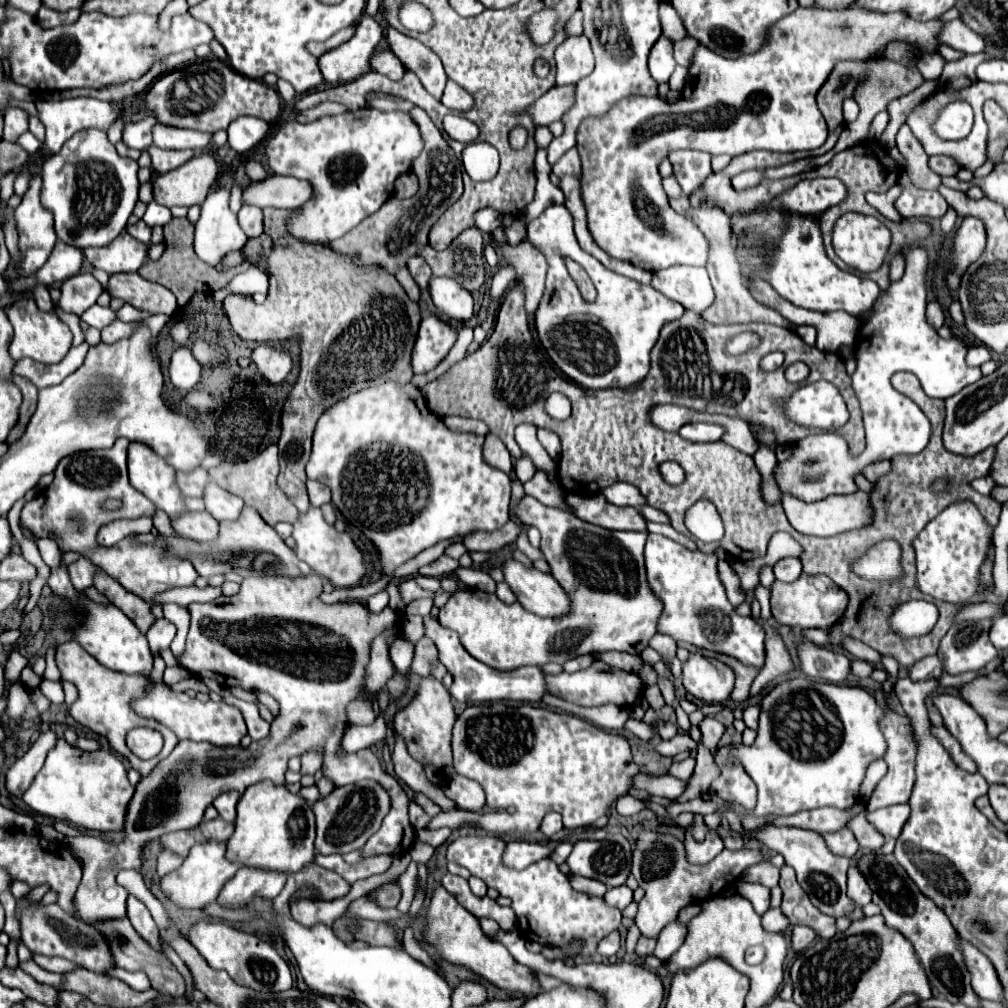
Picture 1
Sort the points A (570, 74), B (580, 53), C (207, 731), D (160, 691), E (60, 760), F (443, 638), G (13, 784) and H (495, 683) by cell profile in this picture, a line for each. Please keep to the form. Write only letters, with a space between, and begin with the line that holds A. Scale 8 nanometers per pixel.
A B
C D
E
F H
G

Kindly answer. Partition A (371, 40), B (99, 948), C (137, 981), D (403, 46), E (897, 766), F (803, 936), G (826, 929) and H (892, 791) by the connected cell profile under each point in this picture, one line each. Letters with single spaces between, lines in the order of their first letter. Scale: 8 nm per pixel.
A
B
C
D
E H
F
G

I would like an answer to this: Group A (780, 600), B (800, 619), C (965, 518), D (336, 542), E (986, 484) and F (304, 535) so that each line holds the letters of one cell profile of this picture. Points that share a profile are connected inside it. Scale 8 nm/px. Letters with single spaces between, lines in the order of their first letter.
A B
C
D F
E

